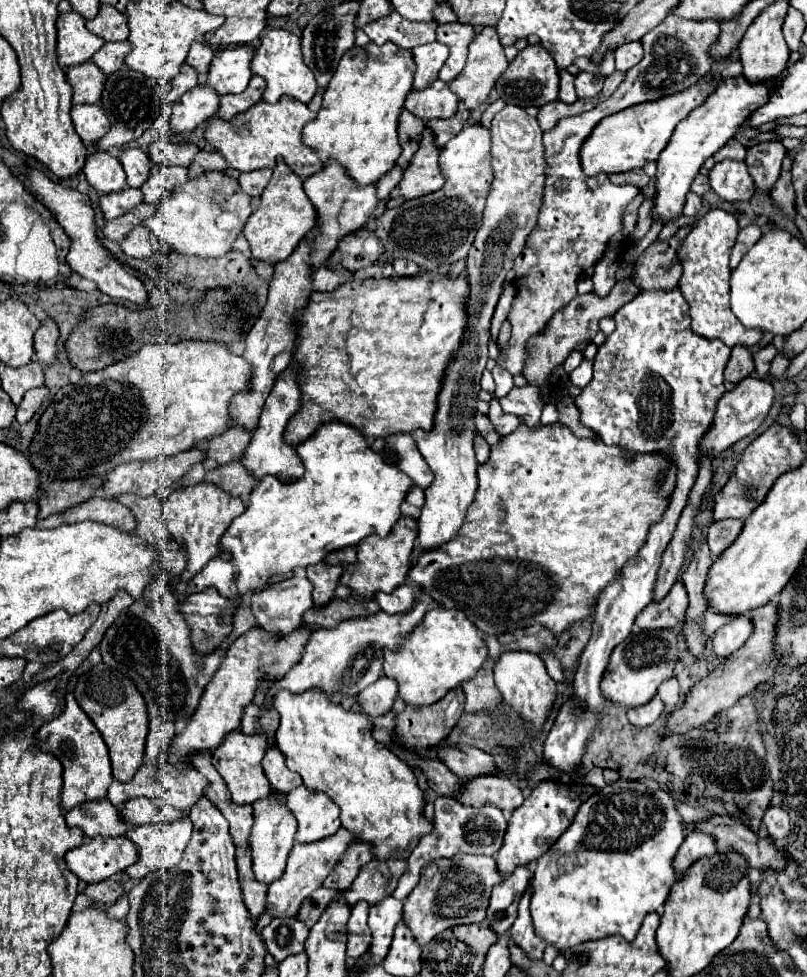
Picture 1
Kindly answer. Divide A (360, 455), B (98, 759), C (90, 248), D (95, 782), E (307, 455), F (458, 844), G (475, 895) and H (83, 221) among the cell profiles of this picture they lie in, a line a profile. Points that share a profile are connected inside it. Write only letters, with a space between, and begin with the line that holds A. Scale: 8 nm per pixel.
A E
B D
C H
F
G

